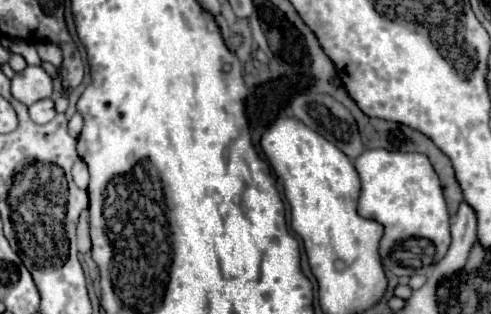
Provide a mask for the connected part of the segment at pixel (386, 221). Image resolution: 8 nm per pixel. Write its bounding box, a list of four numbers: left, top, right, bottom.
[354,149,450,277]

